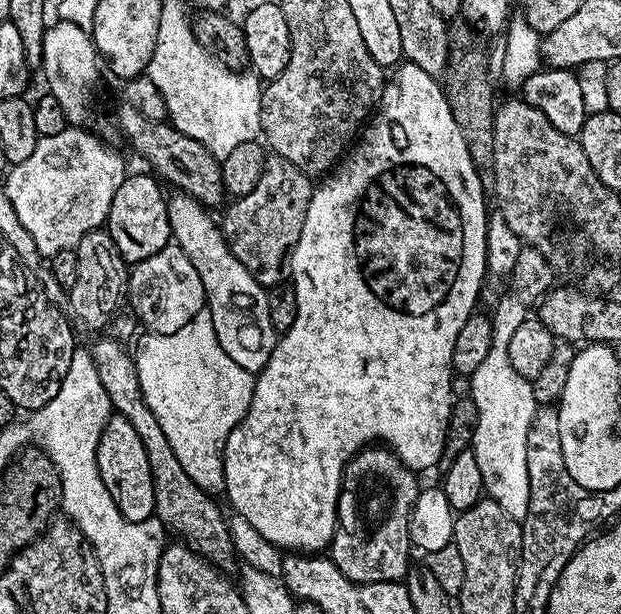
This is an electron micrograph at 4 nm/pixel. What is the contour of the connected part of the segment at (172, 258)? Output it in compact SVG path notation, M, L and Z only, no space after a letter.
M167 245L160 253L152 253L152 257L133 264L129 272L128 303L134 306L133 314L141 326L142 323L146 326L147 332L156 335L176 333L176 329L184 329L184 325L206 307L200 273L192 269L192 261L184 257L177 245Z

